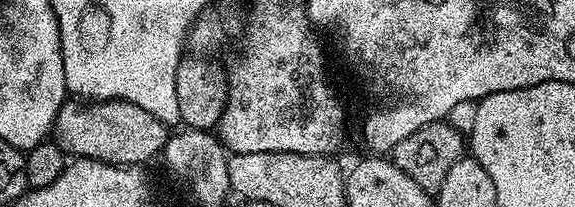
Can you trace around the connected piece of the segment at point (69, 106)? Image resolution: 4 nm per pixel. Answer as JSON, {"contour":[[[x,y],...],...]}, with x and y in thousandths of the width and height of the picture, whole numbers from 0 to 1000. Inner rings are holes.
{"contour":[[[177,478],[174,488],[117,488],[103,527],[92,589],[89,638],[90,686],[103,700],[103,720],[115,754],[137,768],[163,768],[191,787],[202,807],[245,807],[257,768],[282,744],[287,691],[297,667],[297,633],[277,556],[256,546],[256,527],[242,527],[228,488],[212,478]]]}

